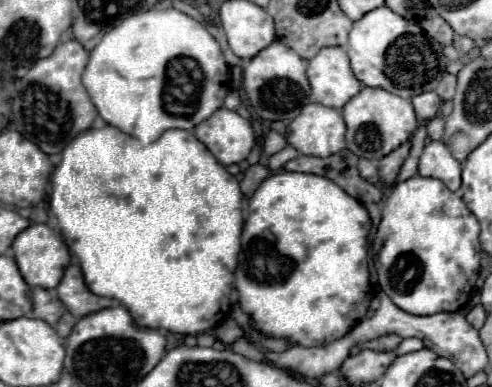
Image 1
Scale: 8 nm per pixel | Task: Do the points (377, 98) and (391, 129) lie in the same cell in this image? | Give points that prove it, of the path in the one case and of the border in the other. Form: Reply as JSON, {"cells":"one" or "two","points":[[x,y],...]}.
{"cells":"one","points":[[385,114]]}

